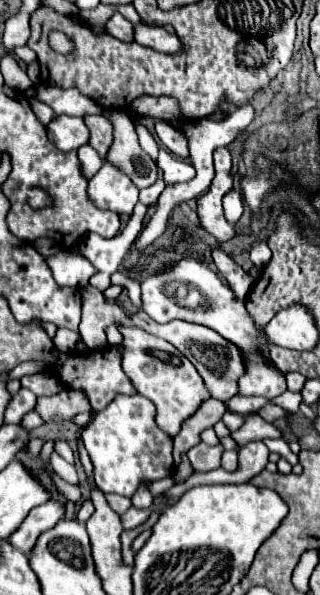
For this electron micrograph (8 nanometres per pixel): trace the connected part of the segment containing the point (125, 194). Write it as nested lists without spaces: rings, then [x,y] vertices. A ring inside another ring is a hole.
[[[105,162],[89,182],[89,198],[95,202],[95,206],[103,210],[113,210],[121,216],[133,212],[137,196],[139,188],[125,172],[121,172],[111,162]]]

